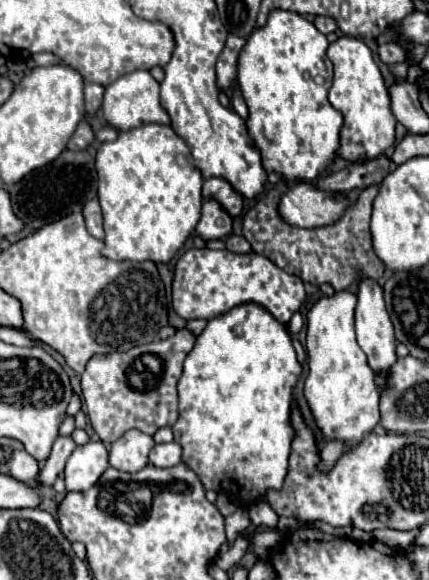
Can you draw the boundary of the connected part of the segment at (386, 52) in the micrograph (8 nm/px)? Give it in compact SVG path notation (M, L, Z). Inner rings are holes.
M392 44L378 46L378 54L380 54L382 62L386 62L386 64L398 64L398 62L406 60L406 52L402 52L402 48L392 46Z

